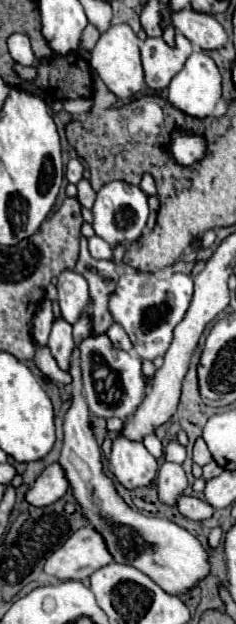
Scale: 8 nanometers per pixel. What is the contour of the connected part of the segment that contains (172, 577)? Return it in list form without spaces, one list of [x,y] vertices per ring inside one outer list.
[[[77,349],[71,357],[69,373],[73,375],[73,383],[67,385],[67,393],[71,395],[73,405],[67,411],[65,423],[63,423],[65,441],[63,441],[59,465],[65,471],[71,493],[77,505],[81,507],[83,517],[89,521],[89,525],[93,525],[95,531],[99,531],[99,535],[103,535],[103,541],[107,543],[107,549],[111,551],[113,561],[133,565],[135,569],[149,575],[161,589],[165,589],[171,595],[187,595],[197,585],[197,581],[209,573],[207,551],[189,531],[185,531],[177,523],[171,523],[159,517],[147,517],[123,501],[123,497],[115,489],[113,479],[103,473],[101,449],[87,421],[89,409],[81,391],[83,383],[81,383]]]

